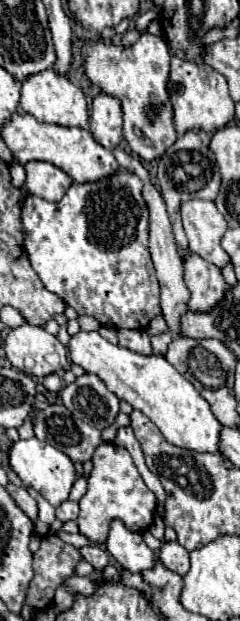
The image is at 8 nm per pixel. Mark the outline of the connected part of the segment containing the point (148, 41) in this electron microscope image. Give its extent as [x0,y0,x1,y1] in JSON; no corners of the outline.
[82,34,176,162]

